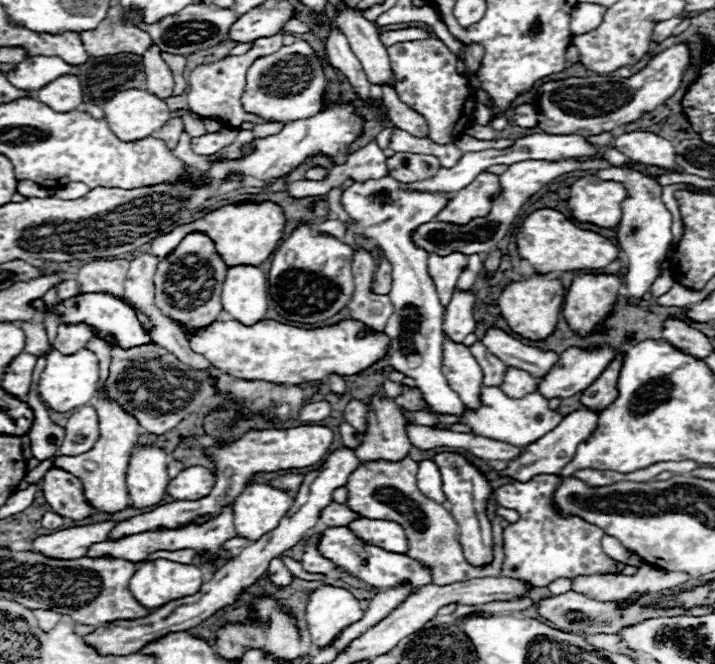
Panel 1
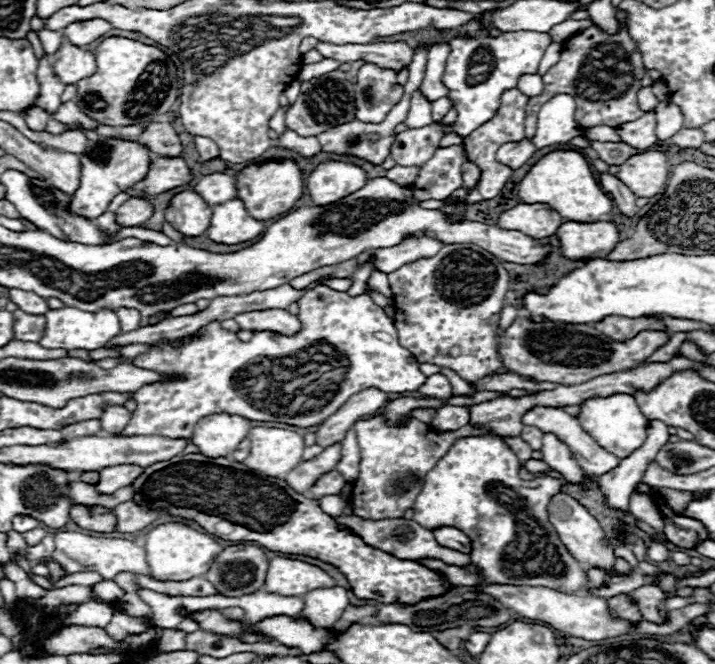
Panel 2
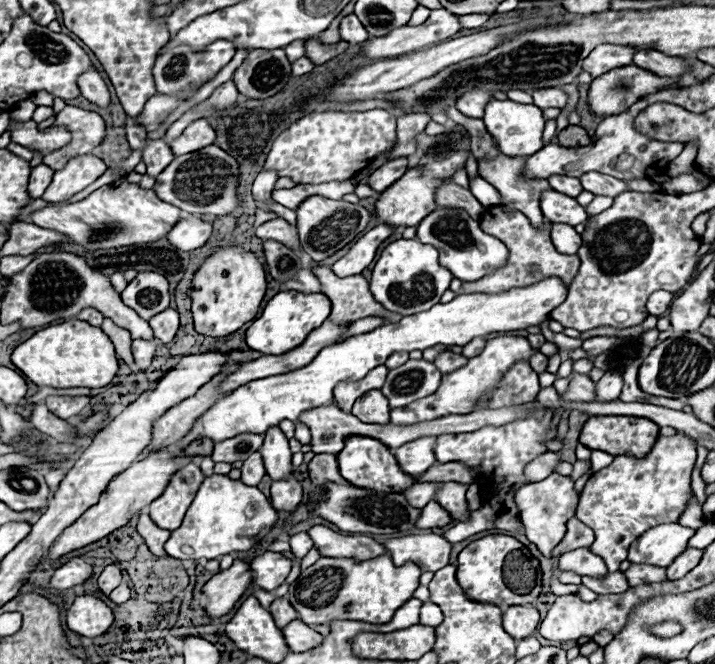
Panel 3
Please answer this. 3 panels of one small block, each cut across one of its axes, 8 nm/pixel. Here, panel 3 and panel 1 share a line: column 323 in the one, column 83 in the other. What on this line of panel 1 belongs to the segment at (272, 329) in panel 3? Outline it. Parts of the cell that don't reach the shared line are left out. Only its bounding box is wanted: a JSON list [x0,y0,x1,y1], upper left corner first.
[56,294,154,348]

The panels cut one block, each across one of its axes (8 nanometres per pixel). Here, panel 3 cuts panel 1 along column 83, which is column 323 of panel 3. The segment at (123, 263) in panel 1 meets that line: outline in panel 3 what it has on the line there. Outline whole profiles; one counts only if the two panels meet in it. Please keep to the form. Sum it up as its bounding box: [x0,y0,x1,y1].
[312,266,402,322]

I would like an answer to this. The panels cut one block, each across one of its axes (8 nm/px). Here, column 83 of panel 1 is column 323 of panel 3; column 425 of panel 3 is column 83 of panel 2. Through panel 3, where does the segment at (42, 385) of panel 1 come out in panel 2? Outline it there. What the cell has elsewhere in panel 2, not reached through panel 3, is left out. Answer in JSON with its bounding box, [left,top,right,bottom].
[40,306,120,350]

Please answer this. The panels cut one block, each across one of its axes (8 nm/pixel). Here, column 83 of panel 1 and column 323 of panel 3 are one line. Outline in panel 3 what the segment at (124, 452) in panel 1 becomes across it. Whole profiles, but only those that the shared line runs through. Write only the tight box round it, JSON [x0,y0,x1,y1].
[308,454,342,486]

